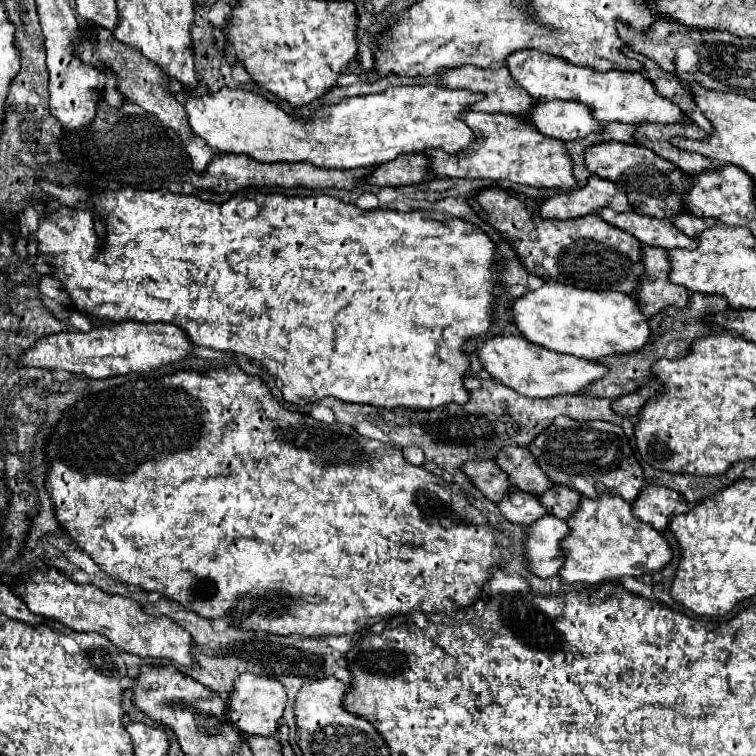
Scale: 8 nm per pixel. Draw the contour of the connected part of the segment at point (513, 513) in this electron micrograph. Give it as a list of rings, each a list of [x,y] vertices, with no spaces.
[[[515,487],[507,491],[507,497],[503,497],[503,501],[497,503],[497,507],[507,521],[519,523],[523,527],[529,527],[531,523],[535,523],[539,517],[547,513],[535,495],[523,493]]]

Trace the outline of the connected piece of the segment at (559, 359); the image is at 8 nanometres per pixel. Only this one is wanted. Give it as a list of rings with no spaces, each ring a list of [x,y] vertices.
[[[497,335],[483,343],[481,349],[477,349],[477,357],[483,365],[483,369],[503,385],[511,387],[513,391],[527,395],[527,397],[551,397],[551,395],[565,395],[565,393],[579,393],[595,379],[601,379],[607,373],[607,367],[597,361],[577,359],[571,355],[549,351],[541,345],[533,345],[525,341],[523,337],[505,337]]]

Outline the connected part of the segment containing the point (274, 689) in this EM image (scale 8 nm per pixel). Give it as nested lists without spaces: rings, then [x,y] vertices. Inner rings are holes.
[[[243,673],[235,679],[235,689],[229,695],[229,717],[241,733],[269,737],[277,733],[285,703],[287,703],[287,693],[279,681],[253,673]]]

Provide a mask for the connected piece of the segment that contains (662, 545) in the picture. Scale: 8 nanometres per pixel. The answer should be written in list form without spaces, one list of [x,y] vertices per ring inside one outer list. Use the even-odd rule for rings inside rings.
[[[603,491],[595,499],[581,497],[577,513],[567,519],[567,525],[569,533],[561,543],[561,549],[565,549],[565,563],[559,569],[561,583],[597,585],[617,581],[623,575],[639,579],[671,561],[671,547],[665,537],[651,525],[635,519],[631,505],[615,493]]]

